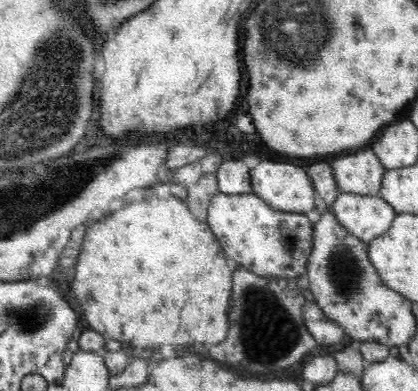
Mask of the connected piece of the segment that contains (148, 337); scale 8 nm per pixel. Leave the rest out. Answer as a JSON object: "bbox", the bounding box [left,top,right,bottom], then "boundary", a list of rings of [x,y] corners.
{"bbox":[69,196,233,352],"boundary":[[[153,196],[140,202],[124,201],[107,218],[89,226],[79,248],[79,264],[70,283],[73,286],[69,288],[73,288],[91,330],[112,341],[129,342],[138,352],[153,346],[217,344],[225,340],[233,288],[231,274],[226,254],[207,222],[197,221],[184,199]]]}

